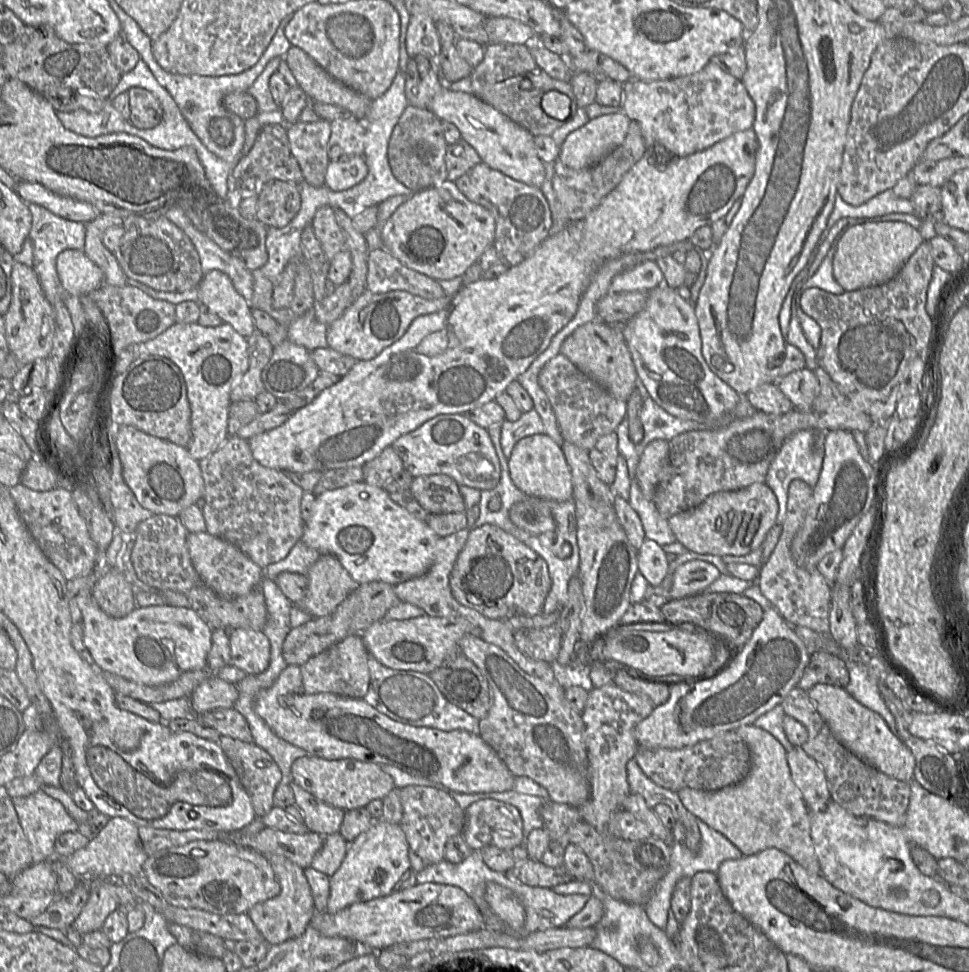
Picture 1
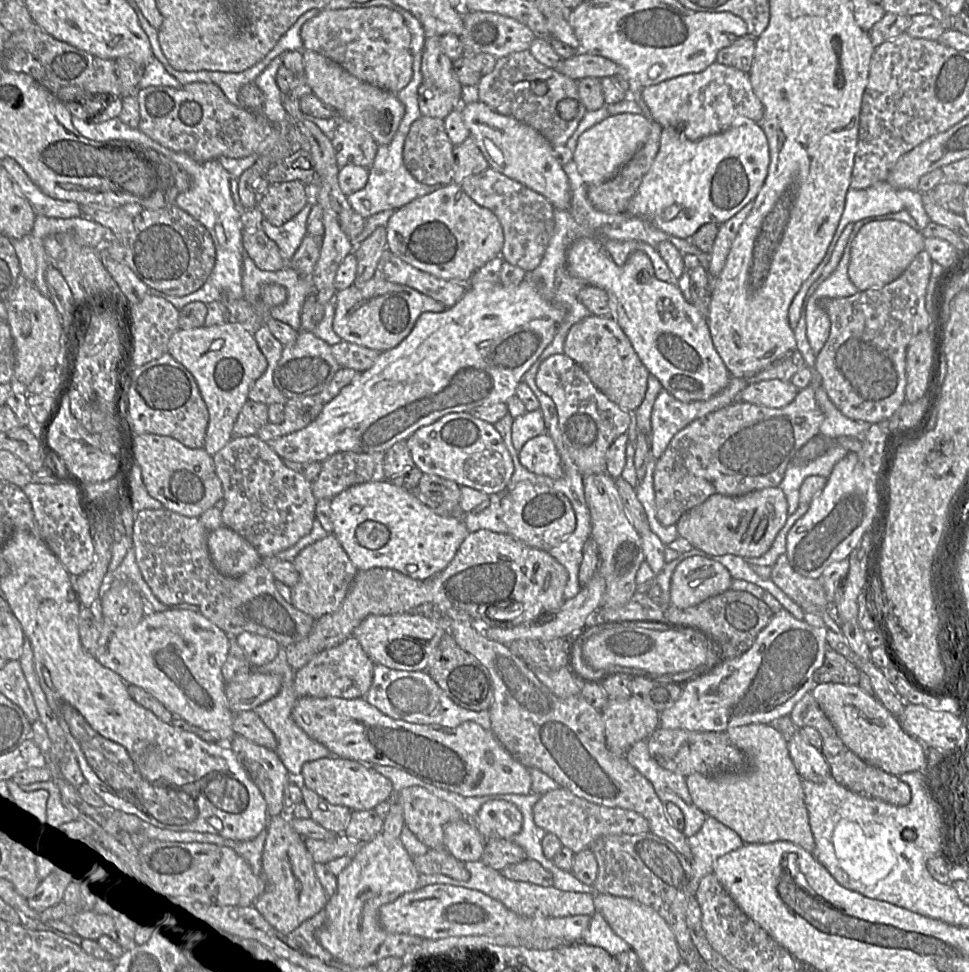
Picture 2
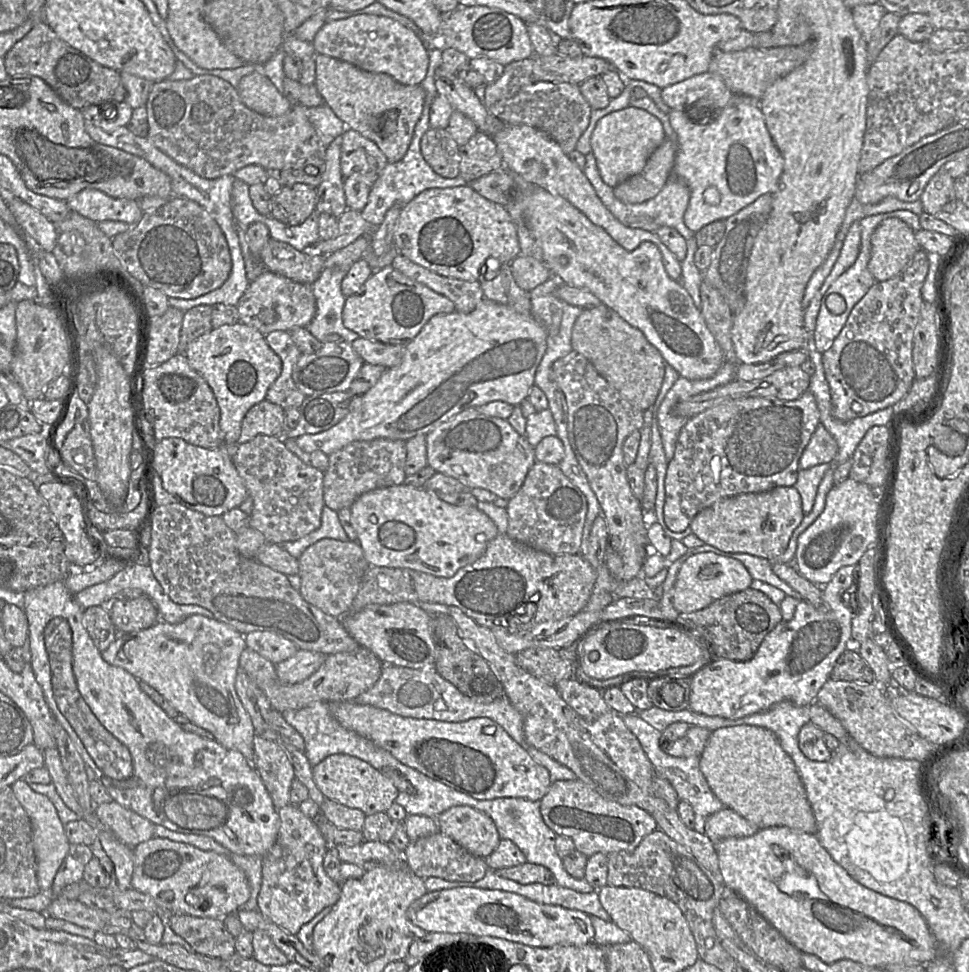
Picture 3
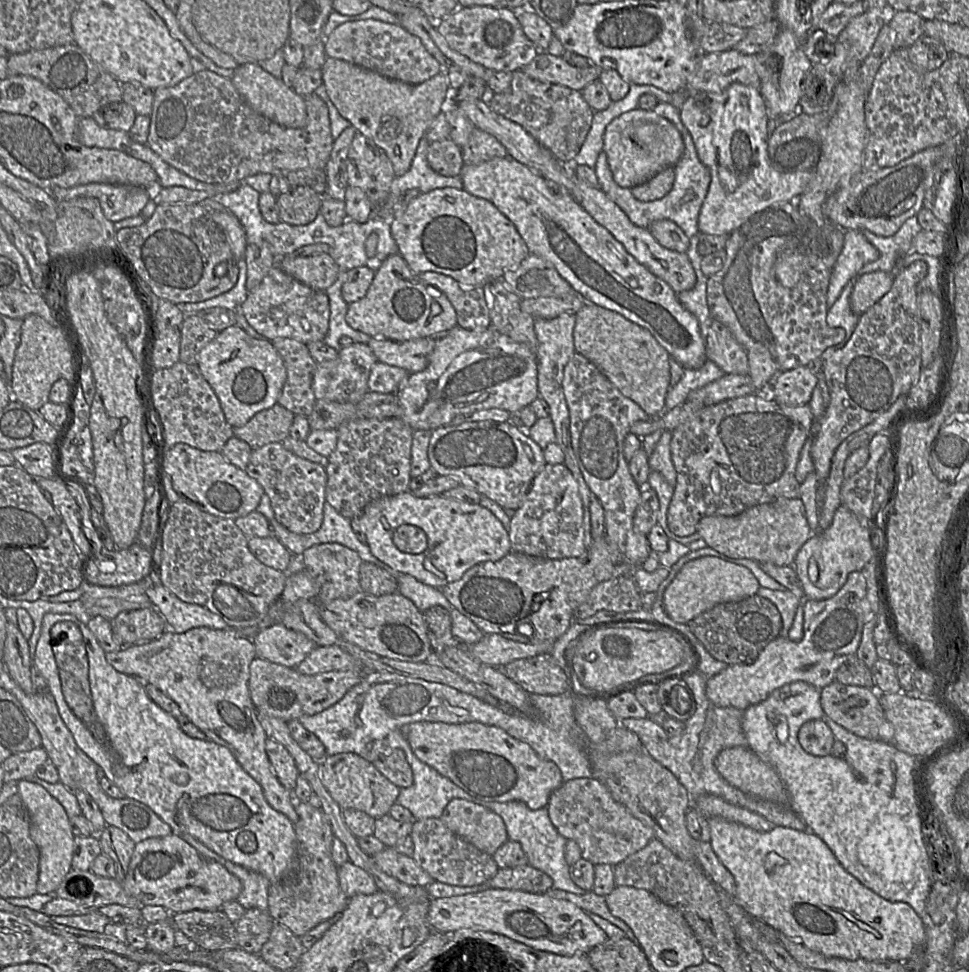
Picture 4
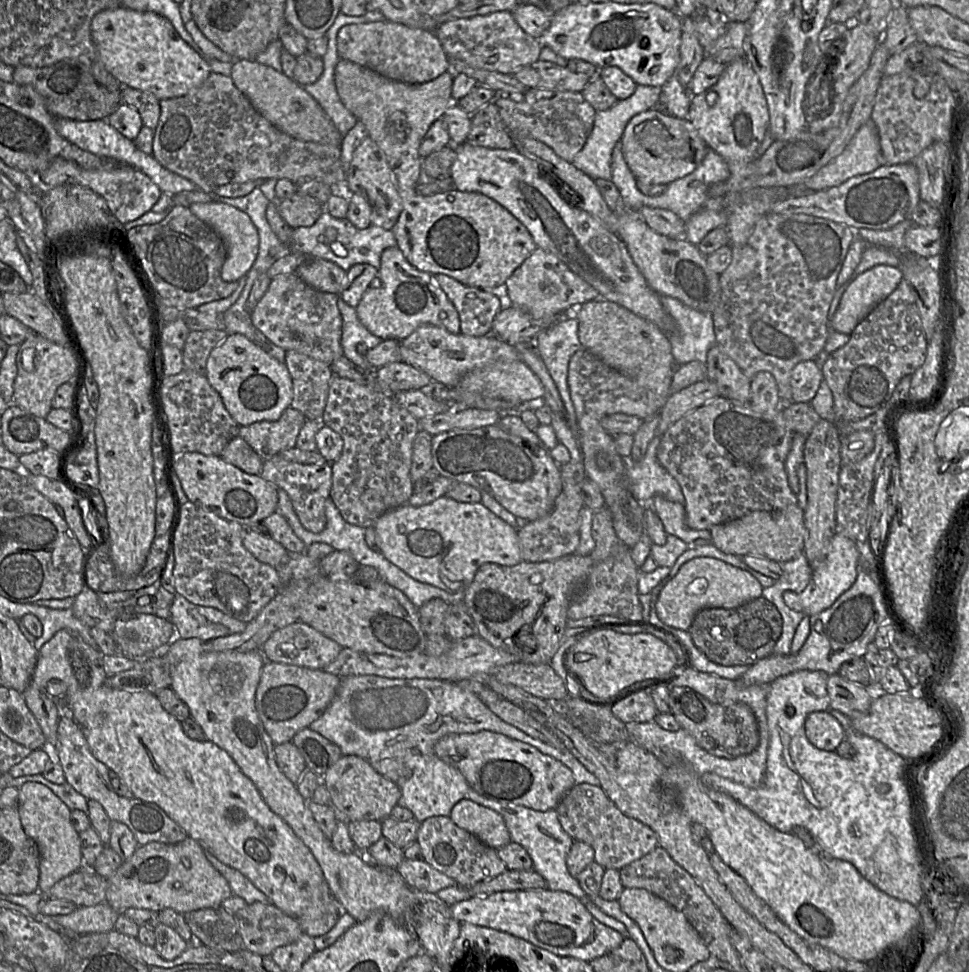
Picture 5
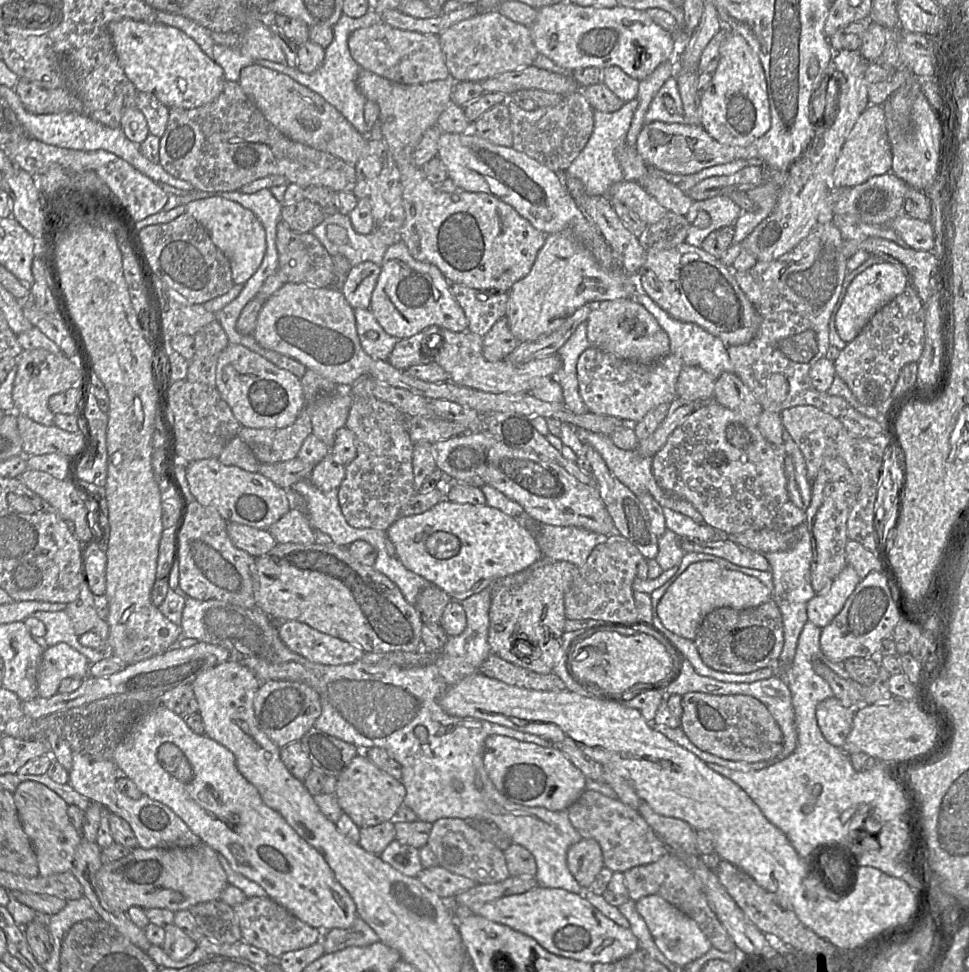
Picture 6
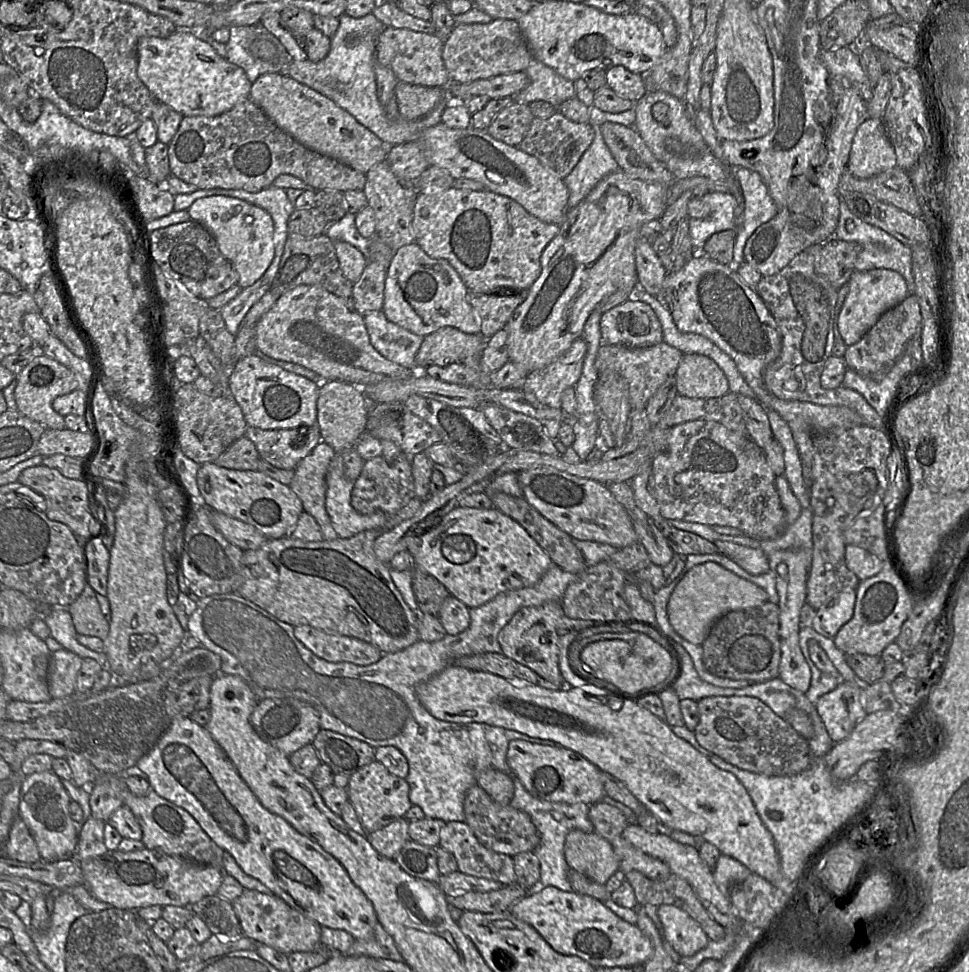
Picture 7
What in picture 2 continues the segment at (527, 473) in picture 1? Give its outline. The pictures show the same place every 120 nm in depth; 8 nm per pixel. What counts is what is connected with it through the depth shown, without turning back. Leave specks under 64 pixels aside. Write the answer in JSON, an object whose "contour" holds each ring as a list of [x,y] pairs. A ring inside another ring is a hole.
{"contour":[[[547,433],[529,439],[518,452],[518,458],[534,474],[552,479],[564,476],[560,454]]]}

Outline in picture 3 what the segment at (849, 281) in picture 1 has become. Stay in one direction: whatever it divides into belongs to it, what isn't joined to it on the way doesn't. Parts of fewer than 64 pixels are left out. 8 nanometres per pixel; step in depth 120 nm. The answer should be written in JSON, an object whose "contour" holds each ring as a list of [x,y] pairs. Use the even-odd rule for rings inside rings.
{"contour":[[[896,218],[883,220],[871,236],[868,270],[876,282],[900,274],[921,249],[915,232]]]}

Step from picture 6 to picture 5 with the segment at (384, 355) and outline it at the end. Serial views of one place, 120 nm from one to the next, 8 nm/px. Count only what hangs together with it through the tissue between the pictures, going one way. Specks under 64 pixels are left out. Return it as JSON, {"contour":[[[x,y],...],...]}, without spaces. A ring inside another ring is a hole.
{"contour":[[[340,295],[338,296],[337,306],[342,317],[341,347],[343,355],[363,370],[376,370],[356,350],[356,346],[358,343],[364,343],[367,349],[372,349],[383,340],[370,333],[362,325],[358,319],[356,309],[348,305]]]}

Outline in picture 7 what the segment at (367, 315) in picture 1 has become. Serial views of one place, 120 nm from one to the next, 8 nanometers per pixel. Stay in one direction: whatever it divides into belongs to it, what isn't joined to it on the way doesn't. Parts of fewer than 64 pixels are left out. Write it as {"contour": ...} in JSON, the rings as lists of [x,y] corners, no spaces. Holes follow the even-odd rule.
{"contour":[[[412,243],[398,249],[386,267],[381,311],[390,322],[422,337],[443,327],[480,334],[481,318],[467,300],[468,291],[457,271],[446,260],[431,258]]]}

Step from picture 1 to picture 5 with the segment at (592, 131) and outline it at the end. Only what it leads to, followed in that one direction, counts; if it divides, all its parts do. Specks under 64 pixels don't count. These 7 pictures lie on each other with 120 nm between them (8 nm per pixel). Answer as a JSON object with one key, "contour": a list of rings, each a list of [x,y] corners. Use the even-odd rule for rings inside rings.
{"contour":[[[653,109],[633,116],[619,143],[629,169],[643,184],[668,185],[693,172],[709,149],[687,118],[673,117]]]}

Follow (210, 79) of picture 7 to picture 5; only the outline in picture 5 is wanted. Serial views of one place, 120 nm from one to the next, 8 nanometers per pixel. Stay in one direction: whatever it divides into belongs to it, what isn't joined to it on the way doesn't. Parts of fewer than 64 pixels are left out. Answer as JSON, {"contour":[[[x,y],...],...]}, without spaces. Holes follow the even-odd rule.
{"contour":[[[123,6],[103,10],[92,19],[91,36],[105,68],[122,86],[150,92],[159,100],[188,94],[200,86],[212,72],[208,59],[193,50],[168,19],[155,12],[137,11]]]}

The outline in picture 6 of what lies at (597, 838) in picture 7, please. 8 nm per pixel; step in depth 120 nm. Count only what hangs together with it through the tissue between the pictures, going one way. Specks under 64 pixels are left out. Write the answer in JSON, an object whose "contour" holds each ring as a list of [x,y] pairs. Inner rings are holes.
{"contour":[[[582,839],[567,851],[567,866],[584,890],[588,890],[604,867],[601,847],[594,839]]]}

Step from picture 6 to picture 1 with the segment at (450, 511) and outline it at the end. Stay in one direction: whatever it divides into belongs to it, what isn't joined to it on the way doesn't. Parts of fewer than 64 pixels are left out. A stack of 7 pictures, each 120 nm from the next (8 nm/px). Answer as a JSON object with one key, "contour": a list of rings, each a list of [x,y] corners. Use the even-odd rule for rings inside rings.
{"contour":[[[362,481],[317,495],[312,504],[311,516],[305,521],[300,541],[321,554],[336,556],[359,584],[382,581],[396,585],[419,577],[429,570],[435,558],[435,546],[440,538],[425,521],[417,519],[392,501],[390,494],[384,488]]]}

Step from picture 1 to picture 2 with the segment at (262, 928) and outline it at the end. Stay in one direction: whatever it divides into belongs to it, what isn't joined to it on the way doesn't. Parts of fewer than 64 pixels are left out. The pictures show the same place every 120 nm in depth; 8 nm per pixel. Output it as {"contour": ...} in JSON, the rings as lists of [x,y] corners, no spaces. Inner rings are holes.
{"contour":[[[287,812],[270,817],[262,854],[262,876],[266,889],[253,906],[284,936],[323,910],[328,902],[323,886],[315,874],[314,863],[305,846],[305,839],[293,829]]]}

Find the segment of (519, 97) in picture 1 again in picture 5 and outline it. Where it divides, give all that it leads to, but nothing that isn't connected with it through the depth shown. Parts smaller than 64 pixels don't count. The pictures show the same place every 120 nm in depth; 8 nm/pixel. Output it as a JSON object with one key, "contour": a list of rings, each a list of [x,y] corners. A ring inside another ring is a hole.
{"contour":[[[527,89],[522,102],[497,97],[493,102],[513,138],[534,138],[551,148],[558,157],[569,162],[583,148],[592,131],[596,113],[581,92],[572,91]]]}

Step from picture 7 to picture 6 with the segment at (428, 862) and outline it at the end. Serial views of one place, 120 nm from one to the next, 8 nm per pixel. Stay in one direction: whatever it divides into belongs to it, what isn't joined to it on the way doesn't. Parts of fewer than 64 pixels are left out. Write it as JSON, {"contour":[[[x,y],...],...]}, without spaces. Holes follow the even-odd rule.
{"contour":[[[397,840],[392,841],[379,857],[407,876],[417,877],[424,869],[420,860],[419,849],[401,844]]]}

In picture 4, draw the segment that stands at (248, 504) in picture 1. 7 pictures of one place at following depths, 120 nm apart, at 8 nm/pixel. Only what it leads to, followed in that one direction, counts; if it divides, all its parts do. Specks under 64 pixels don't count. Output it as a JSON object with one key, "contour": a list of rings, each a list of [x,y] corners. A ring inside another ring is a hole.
{"contour":[[[273,442],[252,450],[245,472],[263,488],[275,519],[289,531],[310,534],[321,527],[327,483],[324,467],[288,451],[281,442]]]}

